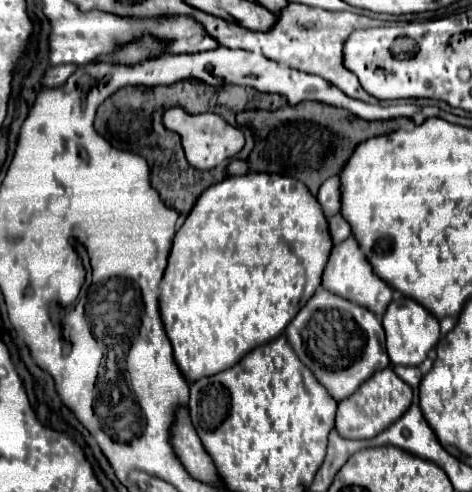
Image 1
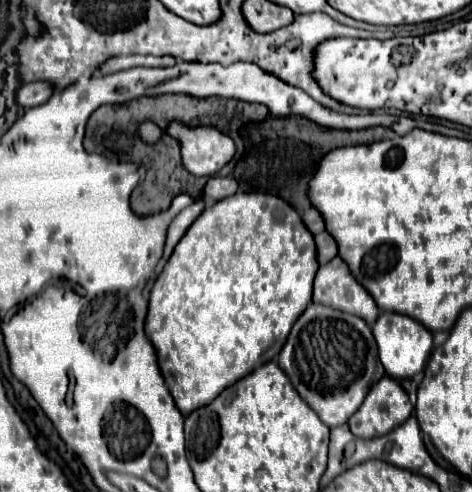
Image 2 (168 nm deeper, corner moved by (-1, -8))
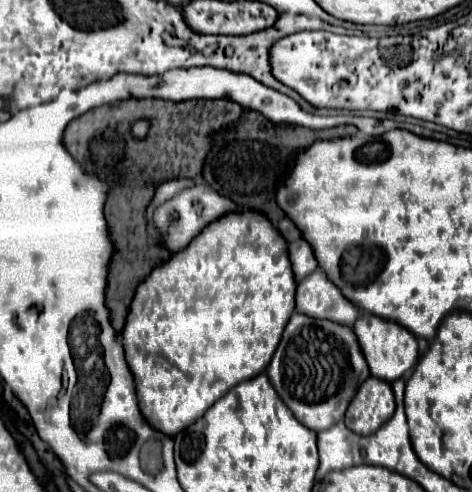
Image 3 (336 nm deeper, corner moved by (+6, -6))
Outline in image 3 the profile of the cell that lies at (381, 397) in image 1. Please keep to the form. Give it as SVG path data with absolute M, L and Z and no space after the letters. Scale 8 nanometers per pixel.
M368 378L346 410L346 426L362 436L374 434L394 414L394 392L388 382Z

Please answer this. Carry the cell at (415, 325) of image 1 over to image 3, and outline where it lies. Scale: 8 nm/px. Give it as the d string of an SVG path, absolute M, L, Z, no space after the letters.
M364 312L356 324L354 324L354 334L358 338L360 350L368 362L370 374L374 378L386 380L386 382L394 382L398 380L406 370L414 368L418 362L418 346L416 346L416 338L404 330L400 324L396 322L386 322L382 318L374 318L374 314Z

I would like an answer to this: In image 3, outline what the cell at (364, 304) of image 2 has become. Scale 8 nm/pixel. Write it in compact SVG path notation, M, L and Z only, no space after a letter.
M320 268L296 286L296 312L314 320L322 318L344 326L354 326L358 318L356 306L352 306L352 302L348 302L344 294L324 278Z

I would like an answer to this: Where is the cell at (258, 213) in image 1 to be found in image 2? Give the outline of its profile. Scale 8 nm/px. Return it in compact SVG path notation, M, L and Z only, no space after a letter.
M237 192L203 210L157 276L145 322L147 336L157 350L161 374L183 414L209 404L223 388L255 370L255 366L279 356L293 324L311 302L319 264L327 264L337 252L337 240L327 228L319 234L311 234L297 210L273 194Z

